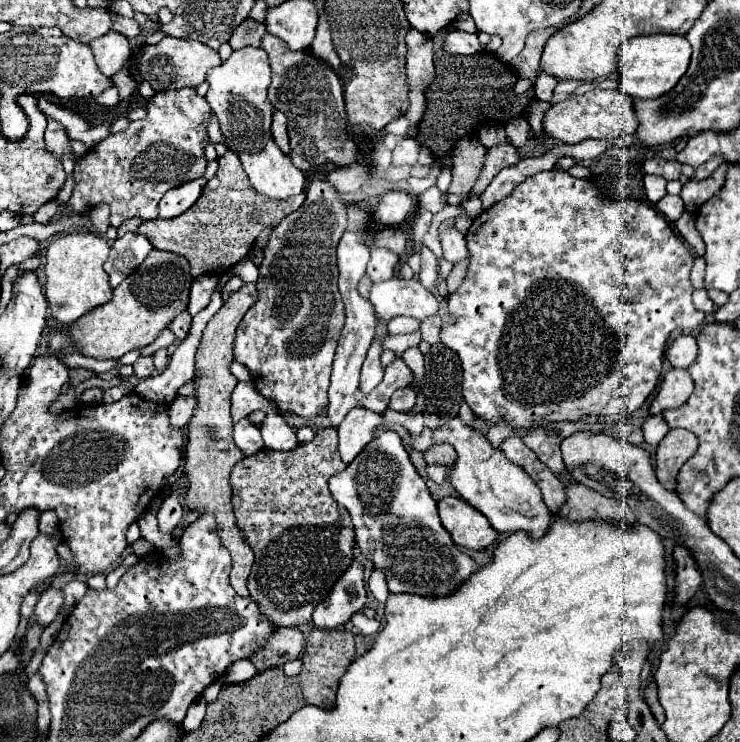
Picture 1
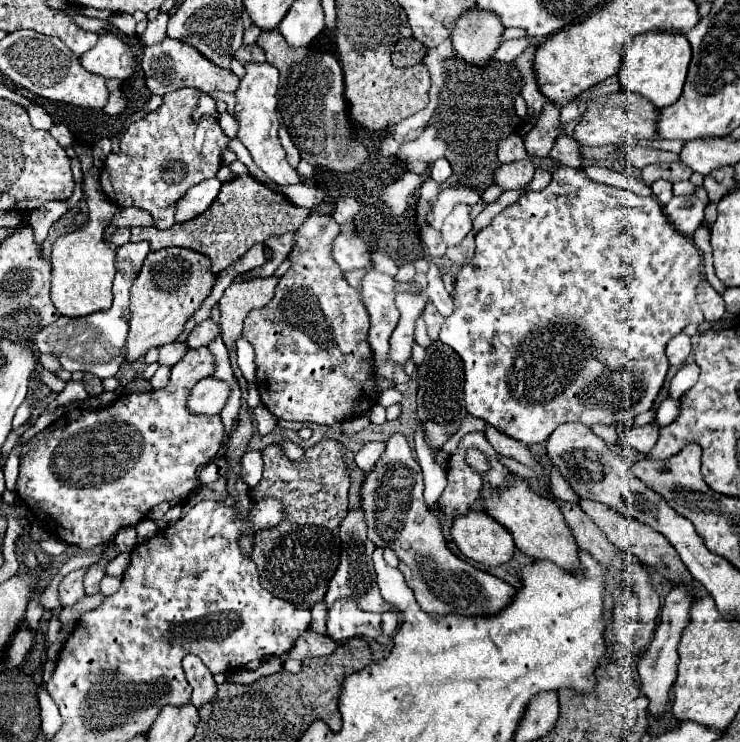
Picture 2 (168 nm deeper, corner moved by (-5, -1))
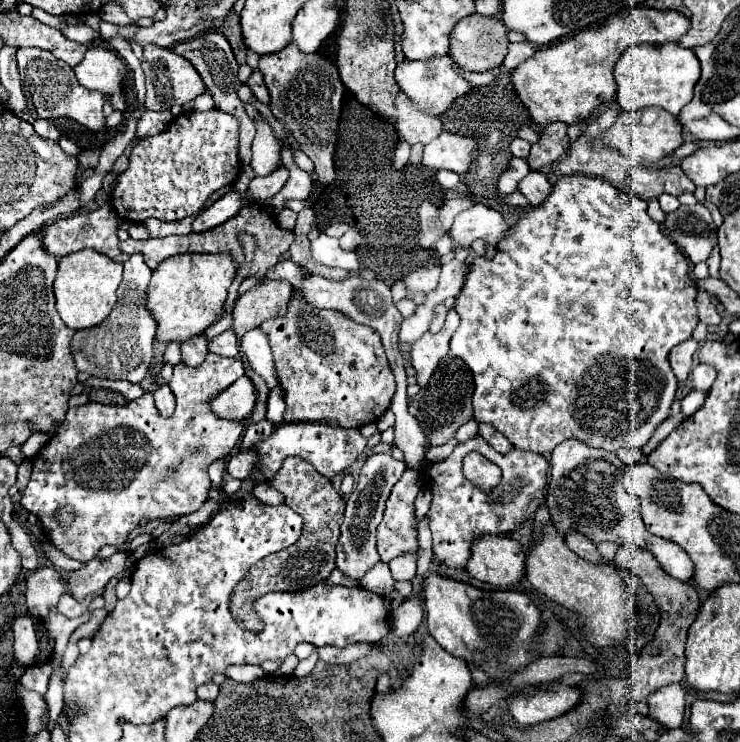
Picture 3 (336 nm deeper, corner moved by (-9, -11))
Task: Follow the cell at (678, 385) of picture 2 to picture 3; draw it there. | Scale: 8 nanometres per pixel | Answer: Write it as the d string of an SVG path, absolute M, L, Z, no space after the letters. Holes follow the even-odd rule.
M699 363L695 367L695 379L693 379L693 387L695 389L709 389L715 381L715 369L705 365L705 363Z

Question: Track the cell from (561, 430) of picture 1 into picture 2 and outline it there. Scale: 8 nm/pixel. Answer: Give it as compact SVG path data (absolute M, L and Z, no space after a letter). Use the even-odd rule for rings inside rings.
M551 465L551 477L549 477L549 481L551 481L551 489L553 489L553 493L555 493L557 497L561 497L563 501L579 503L577 493L573 493L571 485L561 477L561 473L557 473L557 469L553 469L553 465Z

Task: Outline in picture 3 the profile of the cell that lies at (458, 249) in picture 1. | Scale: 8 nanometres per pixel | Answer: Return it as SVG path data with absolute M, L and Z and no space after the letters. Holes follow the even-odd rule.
M475 203L473 207L461 211L455 217L449 233L459 247L471 247L471 243L477 239L483 239L491 247L497 247L497 243L505 237L507 229L509 225L499 211L483 203Z

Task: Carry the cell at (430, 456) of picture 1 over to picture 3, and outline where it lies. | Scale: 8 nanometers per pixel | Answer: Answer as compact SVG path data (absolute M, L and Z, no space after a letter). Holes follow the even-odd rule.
M445 355L437 367L437 371L431 377L429 387L425 389L425 393L421 393L419 399L419 409L423 415L423 429L429 437L431 445L441 445L447 439L451 439L455 435L455 431L467 423L469 419L473 419L473 405L471 405L471 397L473 397L473 375L469 371L469 367L453 357L453 355Z

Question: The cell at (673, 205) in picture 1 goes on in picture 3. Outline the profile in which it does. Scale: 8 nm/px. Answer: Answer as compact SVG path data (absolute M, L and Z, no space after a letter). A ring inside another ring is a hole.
M703 203L679 207L667 215L665 229L691 263L707 261L717 245L717 225Z

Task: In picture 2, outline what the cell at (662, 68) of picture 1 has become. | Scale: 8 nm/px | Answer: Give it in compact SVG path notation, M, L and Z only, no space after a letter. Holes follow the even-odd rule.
M649 31L649 33L633 37L625 45L619 79L627 91L647 97L647 101L653 103L657 109L669 107L679 99L683 91L689 61L691 61L691 45L685 35Z

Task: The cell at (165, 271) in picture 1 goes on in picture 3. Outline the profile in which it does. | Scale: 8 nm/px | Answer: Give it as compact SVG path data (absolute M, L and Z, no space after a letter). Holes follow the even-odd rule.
M185 253L159 263L147 289L147 307L157 319L157 341L171 343L201 335L223 313L227 291L237 273L231 253Z

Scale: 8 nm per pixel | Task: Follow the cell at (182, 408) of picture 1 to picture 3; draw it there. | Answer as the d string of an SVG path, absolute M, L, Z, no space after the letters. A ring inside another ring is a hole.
M243 375L229 389L217 395L211 407L223 419L245 419L247 415L251 415L255 399L257 399L257 389L253 381L247 375Z

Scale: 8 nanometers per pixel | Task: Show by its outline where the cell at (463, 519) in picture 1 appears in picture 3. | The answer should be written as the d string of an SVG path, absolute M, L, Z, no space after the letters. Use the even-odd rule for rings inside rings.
M489 535L473 543L467 573L489 585L505 587L517 583L525 575L527 553L513 537Z

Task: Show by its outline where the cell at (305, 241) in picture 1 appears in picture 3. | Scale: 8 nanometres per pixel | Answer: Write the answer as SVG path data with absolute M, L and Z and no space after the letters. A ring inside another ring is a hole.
M293 297L287 315L265 321L261 329L269 335L279 385L285 391L287 423L313 421L361 427L387 411L395 393L395 379L381 337L371 327L359 325L337 311L315 309Z

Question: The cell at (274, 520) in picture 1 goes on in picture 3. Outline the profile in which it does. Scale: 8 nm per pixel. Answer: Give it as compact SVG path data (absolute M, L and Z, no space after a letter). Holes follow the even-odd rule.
M287 457L269 485L285 495L285 503L303 517L305 525L299 541L293 547L255 563L255 567L249 571L249 575L245 575L243 583L235 587L229 599L233 619L237 619L241 627L253 633L257 631L257 625L253 621L253 603L257 601L257 597L273 591L301 591L319 581L325 581L331 575L331 571L335 569L335 545L339 539L339 525L345 511L345 499L333 489L331 481L317 473L315 467L303 459Z

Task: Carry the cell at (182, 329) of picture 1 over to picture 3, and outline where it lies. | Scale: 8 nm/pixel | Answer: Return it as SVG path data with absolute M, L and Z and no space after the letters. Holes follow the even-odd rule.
M225 331L221 335L217 335L215 339L211 339L209 343L209 351L211 353L217 353L221 357L233 357L233 359L241 359L241 353L239 353L239 341L237 341L237 335L235 331Z

